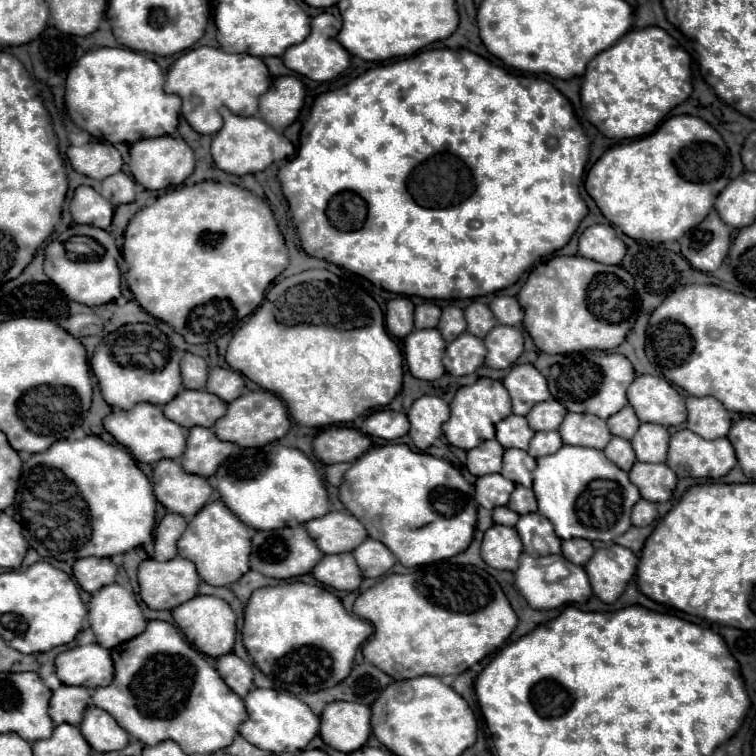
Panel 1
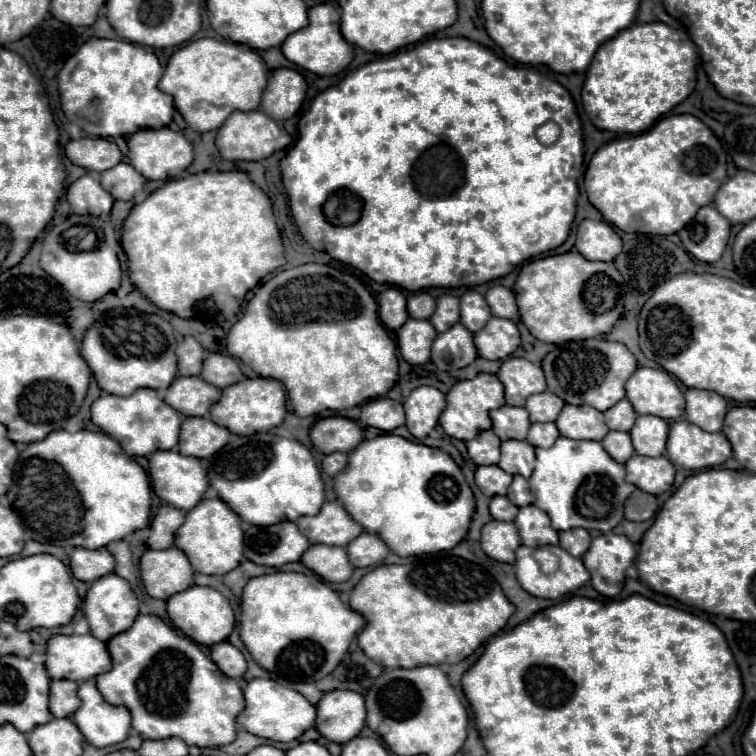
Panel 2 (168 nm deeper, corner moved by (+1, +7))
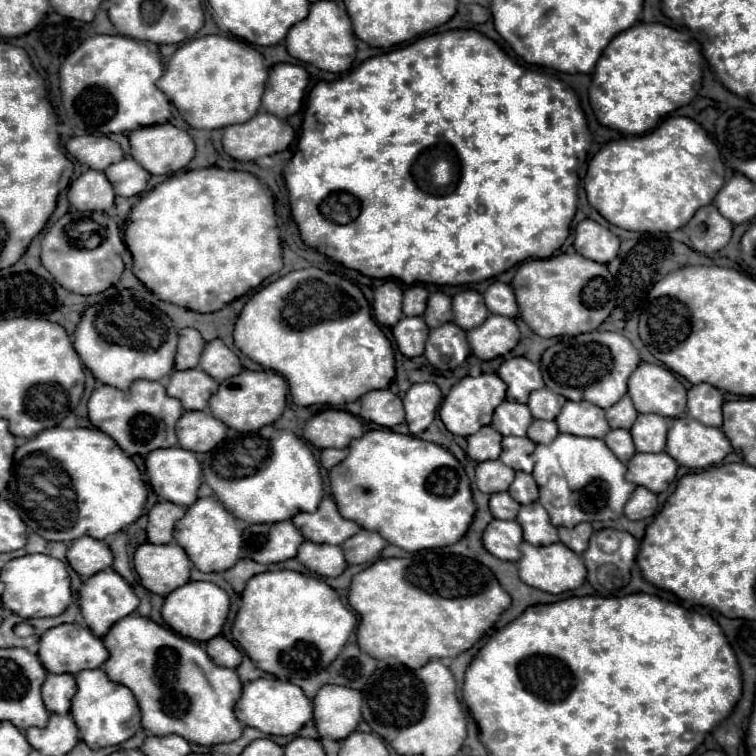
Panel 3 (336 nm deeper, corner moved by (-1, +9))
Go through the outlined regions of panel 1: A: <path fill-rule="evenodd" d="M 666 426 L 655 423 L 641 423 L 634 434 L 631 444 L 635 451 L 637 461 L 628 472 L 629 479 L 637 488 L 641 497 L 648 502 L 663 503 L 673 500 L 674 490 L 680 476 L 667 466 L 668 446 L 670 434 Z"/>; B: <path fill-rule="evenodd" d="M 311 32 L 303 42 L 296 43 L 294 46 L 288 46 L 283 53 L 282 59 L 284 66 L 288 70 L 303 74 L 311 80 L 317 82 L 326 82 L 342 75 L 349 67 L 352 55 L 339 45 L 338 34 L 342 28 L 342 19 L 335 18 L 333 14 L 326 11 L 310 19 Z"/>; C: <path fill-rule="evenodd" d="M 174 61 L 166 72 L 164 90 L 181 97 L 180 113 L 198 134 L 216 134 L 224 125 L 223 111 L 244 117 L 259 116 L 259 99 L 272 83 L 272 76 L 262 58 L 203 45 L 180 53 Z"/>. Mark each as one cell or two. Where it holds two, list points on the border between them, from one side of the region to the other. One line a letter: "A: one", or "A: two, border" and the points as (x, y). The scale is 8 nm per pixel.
A: two, border (637, 461), (651, 462), (665, 463)
B: one
C: one

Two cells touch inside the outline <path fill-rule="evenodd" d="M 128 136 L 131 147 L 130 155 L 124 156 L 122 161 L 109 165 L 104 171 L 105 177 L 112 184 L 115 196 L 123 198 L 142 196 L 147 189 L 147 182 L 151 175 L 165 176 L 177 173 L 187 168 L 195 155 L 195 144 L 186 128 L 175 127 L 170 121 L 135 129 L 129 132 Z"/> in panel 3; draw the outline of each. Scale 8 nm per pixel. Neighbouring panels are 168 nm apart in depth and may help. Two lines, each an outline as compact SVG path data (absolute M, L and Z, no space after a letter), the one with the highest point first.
M170 121L135 129L135 131L129 132L128 136L131 147L129 157L134 158L152 176L177 173L187 168L188 163L195 155L195 144L186 128L175 127Z
M124 156L122 161L109 165L104 173L112 184L115 196L123 198L142 196L151 176L151 173L129 156Z

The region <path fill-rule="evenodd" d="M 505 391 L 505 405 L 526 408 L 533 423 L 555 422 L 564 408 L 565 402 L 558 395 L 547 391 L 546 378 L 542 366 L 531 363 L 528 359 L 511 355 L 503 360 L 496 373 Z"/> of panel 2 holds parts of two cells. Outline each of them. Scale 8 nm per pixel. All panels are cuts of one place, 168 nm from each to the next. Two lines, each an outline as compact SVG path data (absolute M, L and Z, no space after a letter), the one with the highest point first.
M515 355L503 360L496 376L504 387L505 405L525 408L531 395L547 391L542 366Z
M551 391L531 395L526 400L525 408L533 423L555 422L564 408L565 402Z

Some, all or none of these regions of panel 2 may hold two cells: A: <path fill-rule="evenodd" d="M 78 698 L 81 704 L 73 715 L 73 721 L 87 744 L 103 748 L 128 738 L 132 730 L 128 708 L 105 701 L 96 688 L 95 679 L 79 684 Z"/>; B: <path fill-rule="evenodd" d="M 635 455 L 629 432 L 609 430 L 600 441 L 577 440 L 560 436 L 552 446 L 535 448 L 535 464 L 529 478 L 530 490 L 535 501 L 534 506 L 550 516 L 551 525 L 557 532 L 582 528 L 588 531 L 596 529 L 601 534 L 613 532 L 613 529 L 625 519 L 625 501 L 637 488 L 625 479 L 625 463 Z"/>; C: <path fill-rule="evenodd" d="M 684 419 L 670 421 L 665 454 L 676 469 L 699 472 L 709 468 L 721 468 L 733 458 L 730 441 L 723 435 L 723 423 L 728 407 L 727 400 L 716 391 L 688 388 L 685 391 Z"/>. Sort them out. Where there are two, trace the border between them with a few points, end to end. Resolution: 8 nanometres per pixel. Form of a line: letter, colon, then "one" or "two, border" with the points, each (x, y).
A: one
B: two, border (601, 442), (603, 448), (615, 461), (624, 464)
C: two, border (684, 419), (697, 424), (704, 430), (720, 432)

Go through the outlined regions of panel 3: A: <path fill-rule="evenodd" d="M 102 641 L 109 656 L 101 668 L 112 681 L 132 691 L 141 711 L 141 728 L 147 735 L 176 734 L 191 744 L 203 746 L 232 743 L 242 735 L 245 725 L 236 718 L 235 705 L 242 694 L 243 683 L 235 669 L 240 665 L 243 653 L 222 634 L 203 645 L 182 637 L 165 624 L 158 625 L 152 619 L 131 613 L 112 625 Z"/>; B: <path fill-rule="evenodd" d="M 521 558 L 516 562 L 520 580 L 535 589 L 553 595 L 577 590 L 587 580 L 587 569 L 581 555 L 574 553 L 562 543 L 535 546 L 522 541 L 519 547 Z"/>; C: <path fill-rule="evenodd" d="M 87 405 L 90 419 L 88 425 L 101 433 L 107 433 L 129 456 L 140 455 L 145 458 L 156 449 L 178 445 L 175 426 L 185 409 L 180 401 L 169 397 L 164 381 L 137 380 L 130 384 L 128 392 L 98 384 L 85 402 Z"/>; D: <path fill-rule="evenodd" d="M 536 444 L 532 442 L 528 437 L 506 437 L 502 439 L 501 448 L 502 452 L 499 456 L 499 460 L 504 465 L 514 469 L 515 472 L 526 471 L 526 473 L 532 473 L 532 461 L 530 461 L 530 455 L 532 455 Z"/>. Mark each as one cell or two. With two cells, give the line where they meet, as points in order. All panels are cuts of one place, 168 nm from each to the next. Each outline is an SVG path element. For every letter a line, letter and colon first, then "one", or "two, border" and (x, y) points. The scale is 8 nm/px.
A: two, border (204, 645), (204, 652), (211, 660), (221, 666), (234, 669)
B: one
C: one
D: one

